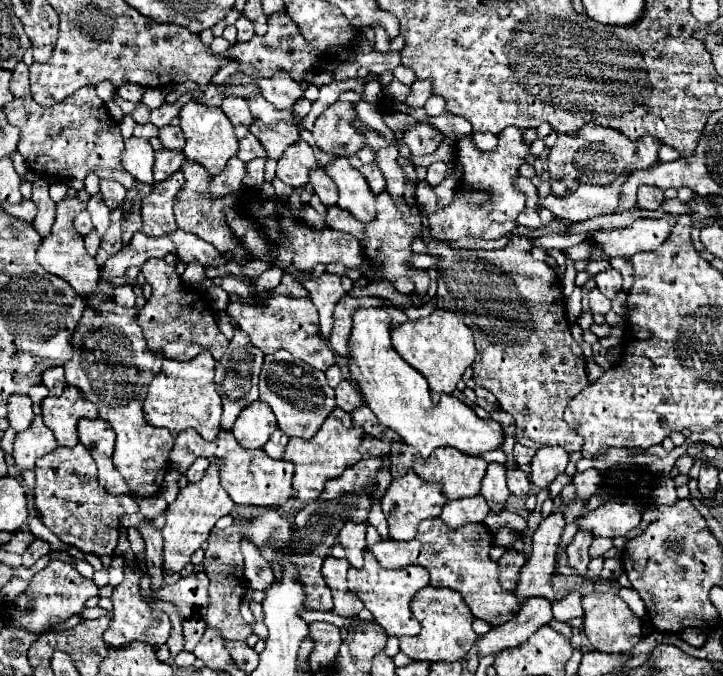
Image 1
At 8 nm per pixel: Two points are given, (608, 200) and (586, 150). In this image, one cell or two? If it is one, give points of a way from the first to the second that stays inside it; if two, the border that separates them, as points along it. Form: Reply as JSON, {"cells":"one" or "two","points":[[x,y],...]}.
{"cells":"two","points":[[563,196],[576,190],[581,183],[608,185],[612,184],[626,170],[631,172]]}

